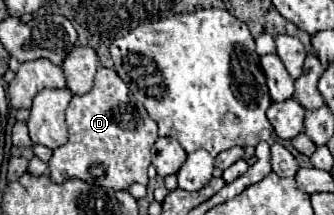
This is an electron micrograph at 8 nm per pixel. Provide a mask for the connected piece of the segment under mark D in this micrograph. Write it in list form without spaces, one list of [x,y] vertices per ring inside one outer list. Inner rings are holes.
[[[99,68],[91,92],[73,96],[67,108],[67,126],[67,144],[55,148],[49,160],[53,182],[63,184],[69,178],[79,178],[87,184],[113,190],[127,190],[135,182],[147,186],[151,146],[159,138],[157,124],[115,70]]]

